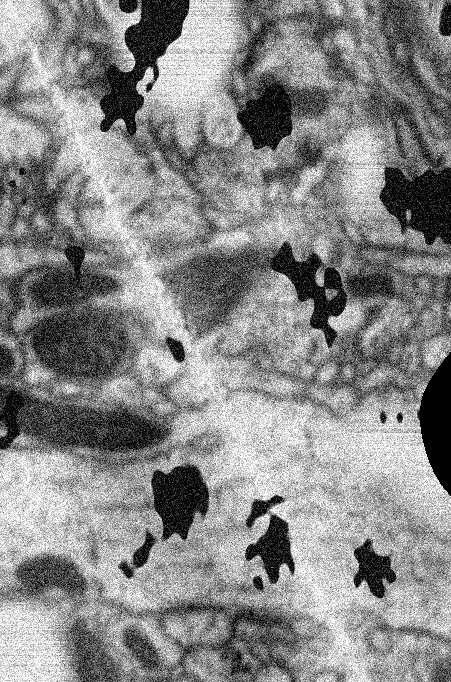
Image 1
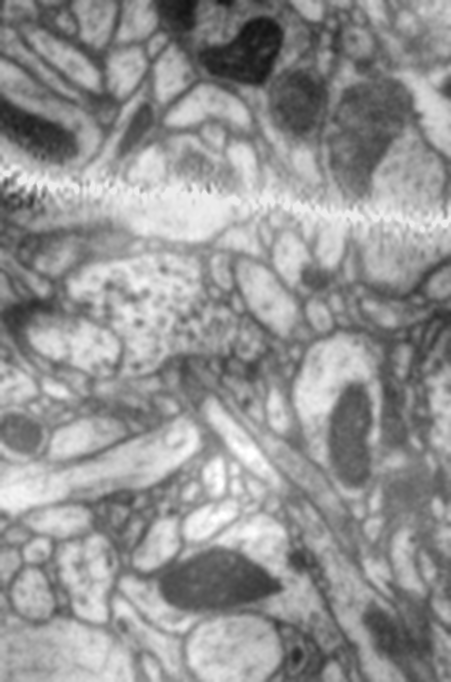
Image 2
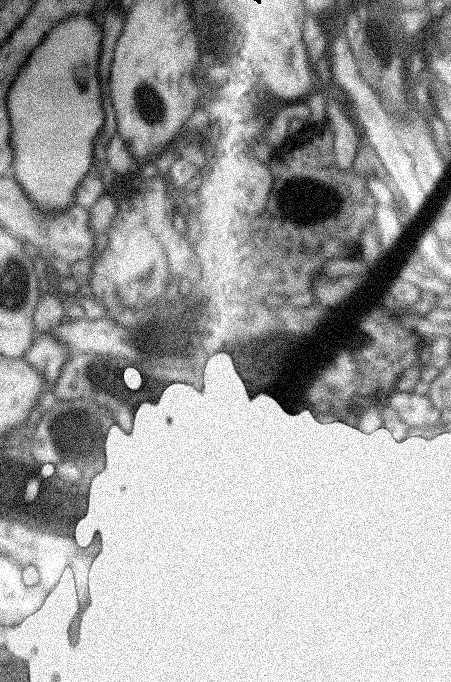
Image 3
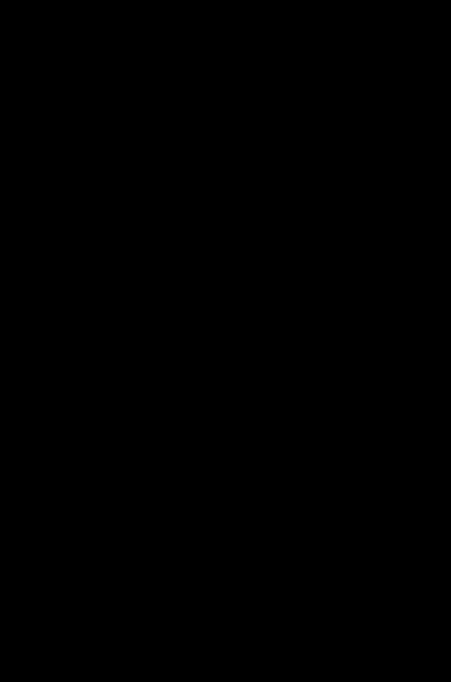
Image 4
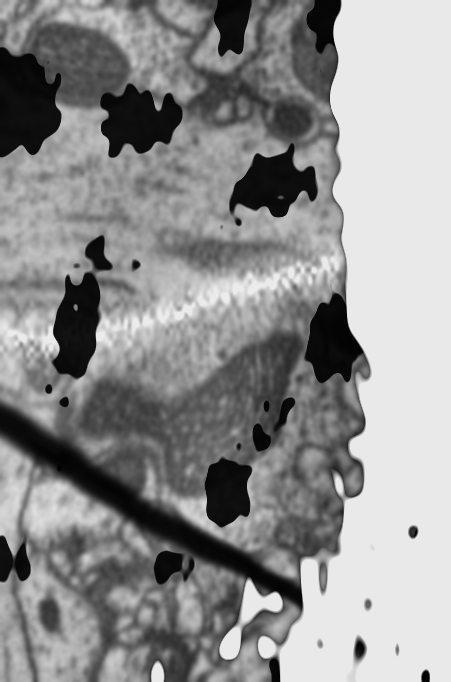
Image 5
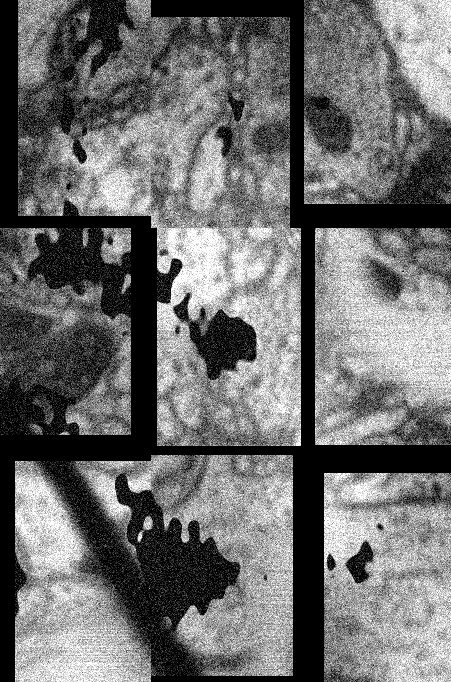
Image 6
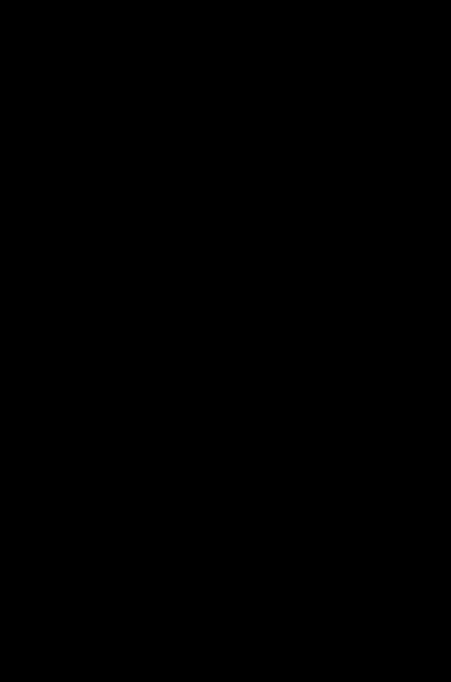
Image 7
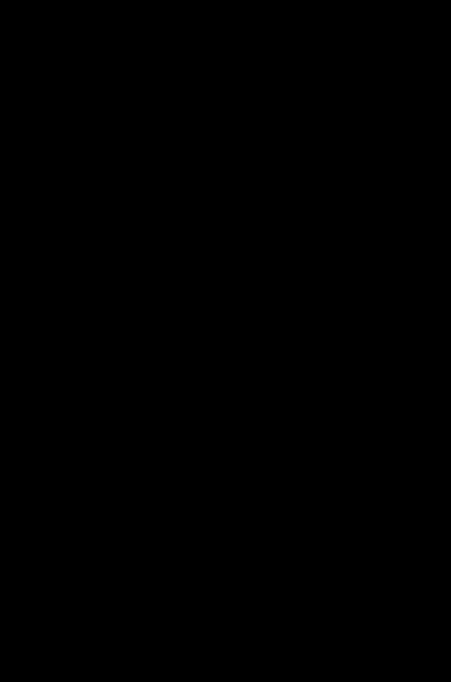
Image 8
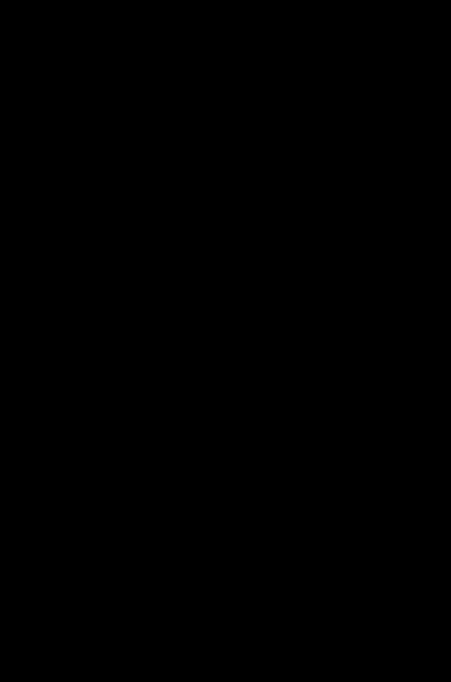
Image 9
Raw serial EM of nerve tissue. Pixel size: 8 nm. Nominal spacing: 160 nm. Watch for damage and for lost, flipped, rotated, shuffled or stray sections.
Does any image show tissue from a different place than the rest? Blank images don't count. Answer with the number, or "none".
2

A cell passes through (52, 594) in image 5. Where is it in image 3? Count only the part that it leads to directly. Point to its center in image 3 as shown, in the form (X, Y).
(151, 88)

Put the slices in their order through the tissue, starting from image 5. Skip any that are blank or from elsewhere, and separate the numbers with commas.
5, 3, 1, 6

